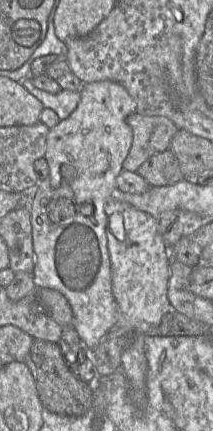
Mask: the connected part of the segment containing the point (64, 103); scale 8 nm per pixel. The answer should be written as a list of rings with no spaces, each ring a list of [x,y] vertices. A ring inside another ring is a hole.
[[[30,78],[21,81],[25,87],[34,97],[42,102],[45,108],[50,108],[56,112],[60,120],[68,118],[78,106],[81,93],[69,90],[61,90],[57,94],[52,94],[36,88]]]

